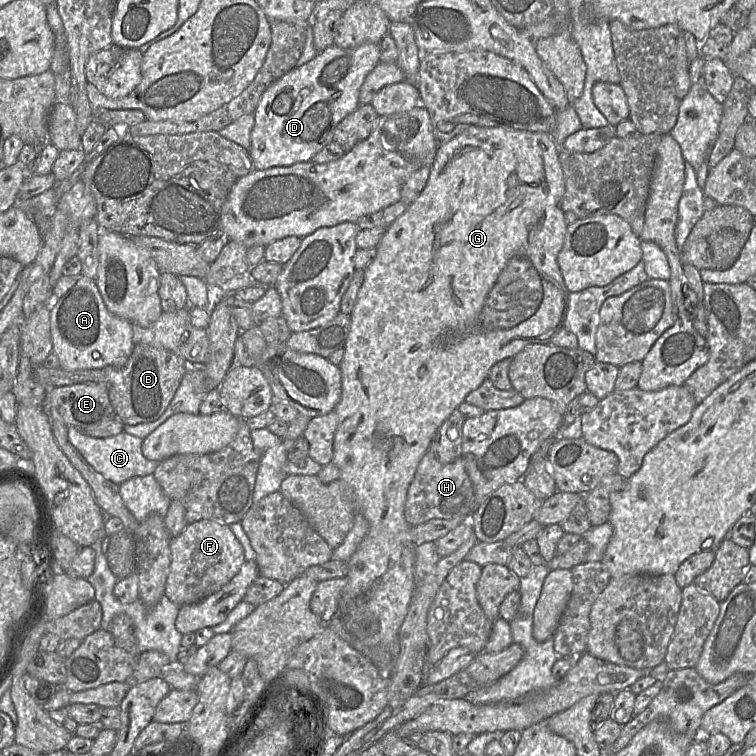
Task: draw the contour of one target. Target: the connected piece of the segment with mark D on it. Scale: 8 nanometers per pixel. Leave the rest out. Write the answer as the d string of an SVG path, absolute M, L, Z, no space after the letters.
M365 43L354 48L341 48L334 44L317 53L309 62L296 66L272 83L261 96L253 112L255 123L251 131L250 155L255 168L264 170L311 161L314 155L333 141L336 126L359 107L361 86L379 60L379 44Z

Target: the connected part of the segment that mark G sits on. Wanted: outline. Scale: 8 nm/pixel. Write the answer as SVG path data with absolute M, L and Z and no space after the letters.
M469 126L448 141L439 143L424 189L386 230L377 245L377 256L365 268L364 281L359 289L351 316L351 325L345 354L339 365L342 373L341 399L335 407L338 424L334 436L332 462L341 472L340 479L351 491L355 514L361 512L369 522L369 530L348 561L347 585L339 598L338 616L353 635L351 647L367 657L379 671L396 664L400 654L399 631L408 613L416 588L416 547L411 535L412 526L404 515L408 488L416 469L428 451L430 443L442 423L458 409L467 395L488 378L491 367L510 358L533 343L550 343L559 328L564 327L569 291L558 265L567 224L560 201L565 193L563 171L559 162L559 146L546 132L529 132L503 127Z

